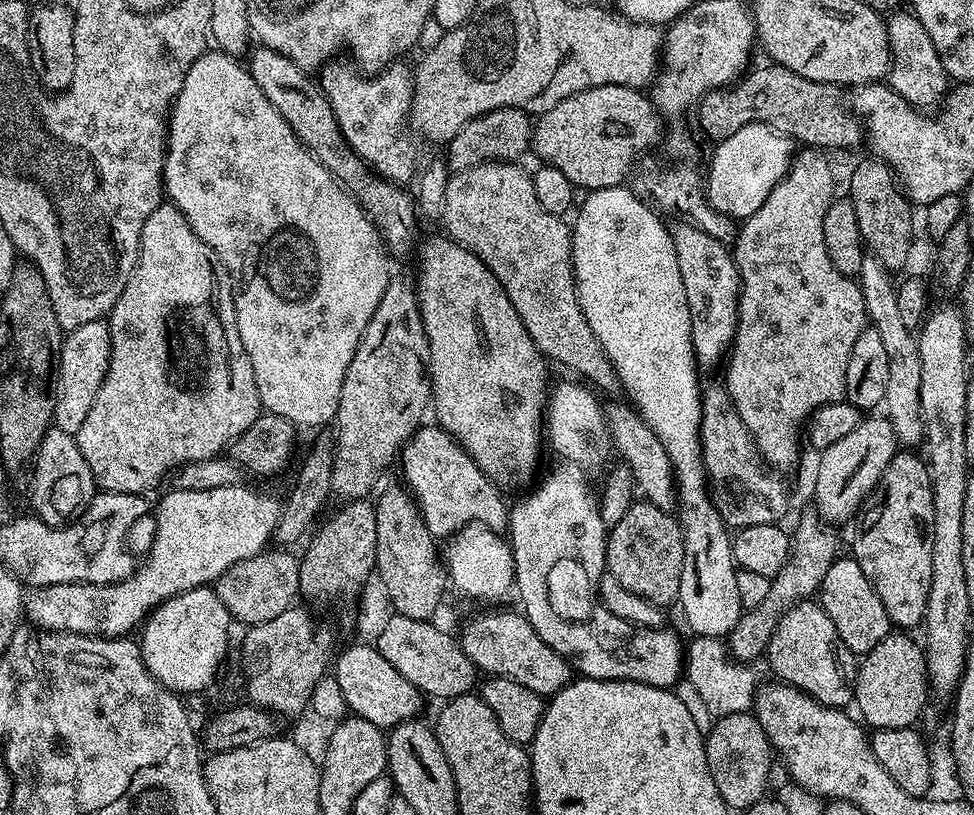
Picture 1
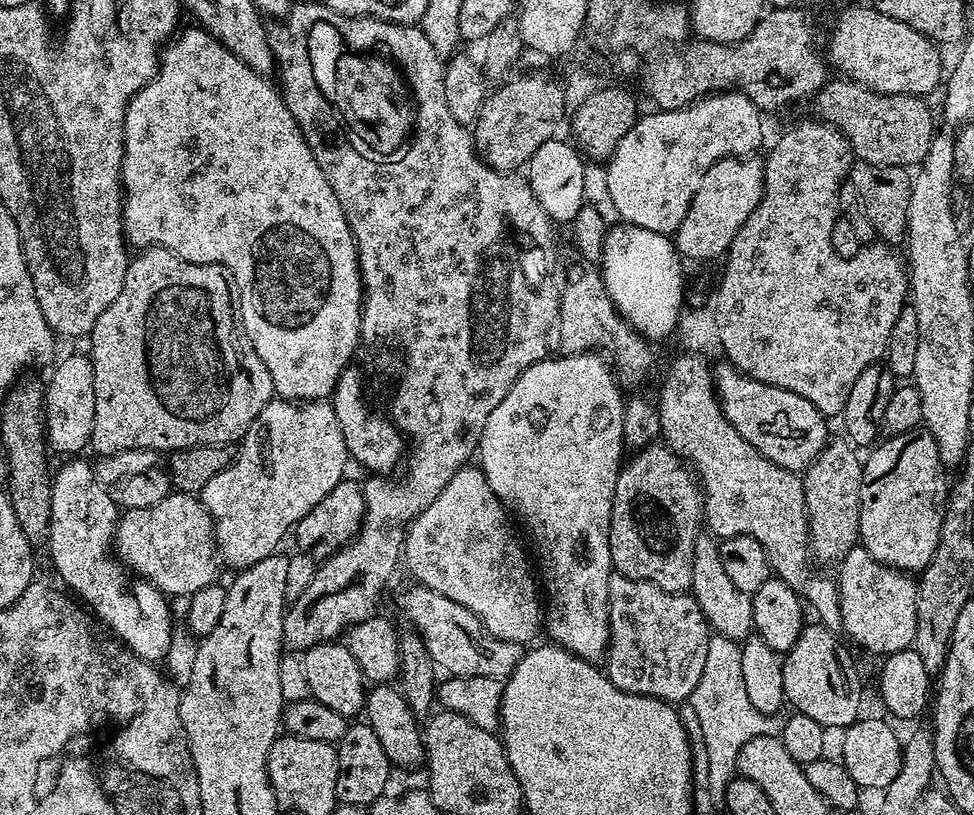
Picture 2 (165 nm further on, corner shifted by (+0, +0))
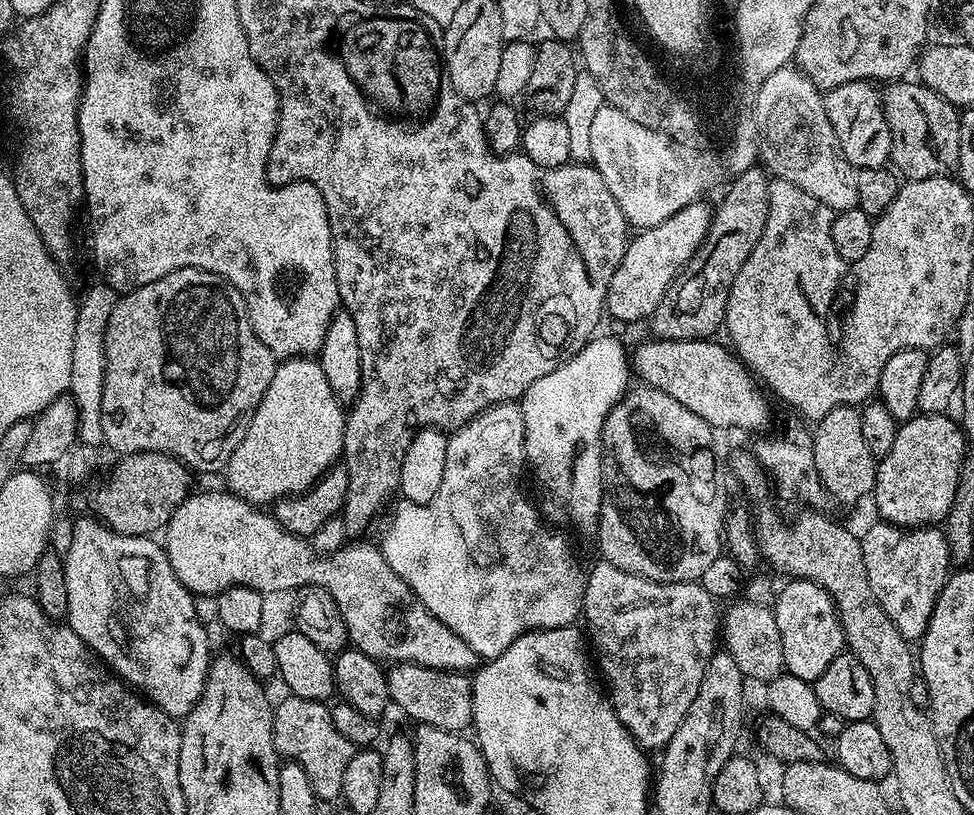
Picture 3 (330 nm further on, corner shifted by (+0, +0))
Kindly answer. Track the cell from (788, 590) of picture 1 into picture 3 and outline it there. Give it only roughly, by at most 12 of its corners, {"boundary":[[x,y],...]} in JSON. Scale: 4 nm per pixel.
{"boundary":[[860,408],[815,421],[814,466],[825,493],[856,504],[876,487],[877,457]]}

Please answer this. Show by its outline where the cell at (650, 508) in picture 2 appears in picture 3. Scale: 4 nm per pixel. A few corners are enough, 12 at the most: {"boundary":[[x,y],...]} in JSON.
{"boundary":[[633,387],[604,423],[600,556],[663,584],[722,554],[705,420]]}

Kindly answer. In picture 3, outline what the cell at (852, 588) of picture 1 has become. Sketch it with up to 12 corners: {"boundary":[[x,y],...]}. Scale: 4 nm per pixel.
{"boundary":[[936,526],[860,536],[870,590],[919,641],[950,575]]}

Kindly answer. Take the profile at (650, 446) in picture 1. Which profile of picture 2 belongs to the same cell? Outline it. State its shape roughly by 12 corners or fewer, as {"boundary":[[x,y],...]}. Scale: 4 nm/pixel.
{"boundary":[[697,535],[690,595],[709,629],[753,635],[752,597],[722,566],[719,543]]}

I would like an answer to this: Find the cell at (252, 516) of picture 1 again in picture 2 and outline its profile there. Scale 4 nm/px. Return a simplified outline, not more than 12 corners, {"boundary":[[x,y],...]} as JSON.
{"boundary":[[274,398],[198,493],[236,570],[350,464],[331,403]]}

